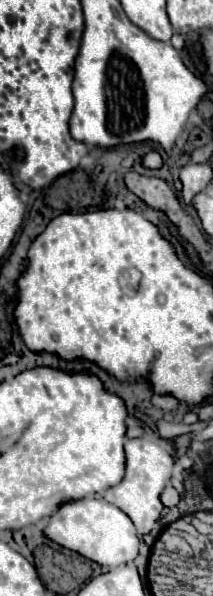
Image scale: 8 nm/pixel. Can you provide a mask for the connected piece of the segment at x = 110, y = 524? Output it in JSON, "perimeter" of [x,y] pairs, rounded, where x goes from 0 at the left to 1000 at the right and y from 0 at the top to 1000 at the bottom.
{"perimeter":[[[413,834],[291,844],[235,867],[225,881],[207,884],[207,898],[235,908],[310,921],[338,921],[488,951],[554,951],[620,941],[648,931],[648,911],[657,911],[629,878],[582,857],[479,837],[413,837]]]}

